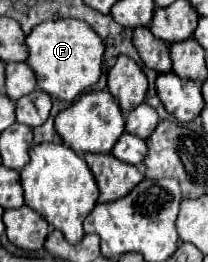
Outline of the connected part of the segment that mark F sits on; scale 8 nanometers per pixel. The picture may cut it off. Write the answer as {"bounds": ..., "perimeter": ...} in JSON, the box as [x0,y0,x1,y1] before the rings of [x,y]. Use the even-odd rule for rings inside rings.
{"bounds":[26,18,102,100],"perimeter":[[[60,18],[42,22],[30,32],[30,36],[26,38],[26,46],[30,54],[28,64],[36,72],[38,88],[42,88],[58,100],[76,100],[86,88],[94,86],[102,74],[102,38],[80,20]]]}

